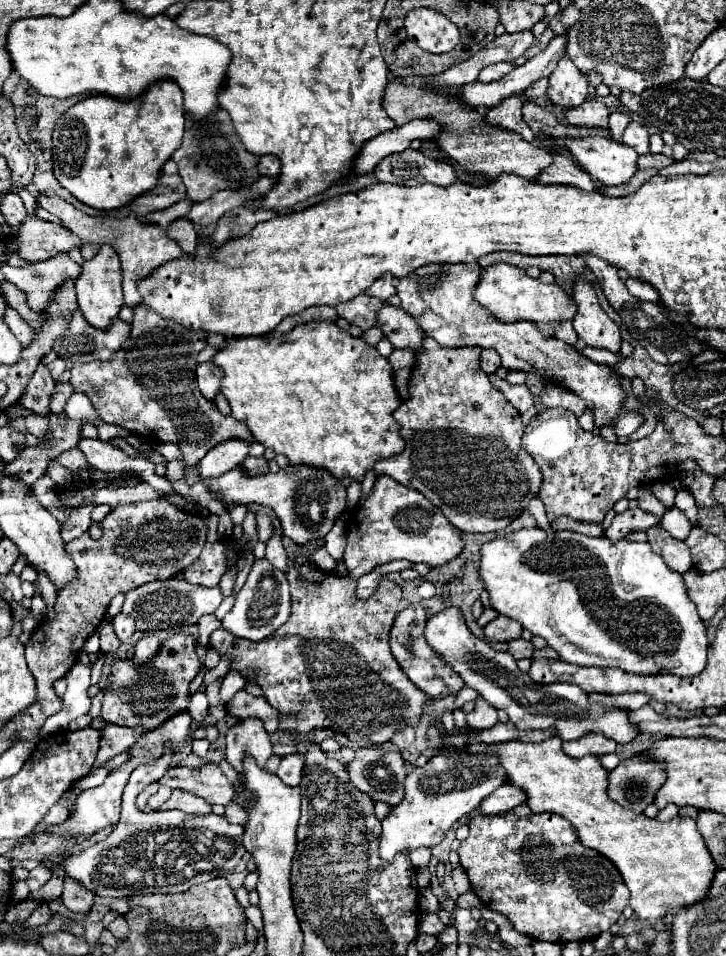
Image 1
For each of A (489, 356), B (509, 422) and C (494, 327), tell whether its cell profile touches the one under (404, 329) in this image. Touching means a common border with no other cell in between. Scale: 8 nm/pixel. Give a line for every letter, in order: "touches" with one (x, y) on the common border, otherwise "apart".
A: apart
B: touches (420, 344)
C: touches (413, 318)

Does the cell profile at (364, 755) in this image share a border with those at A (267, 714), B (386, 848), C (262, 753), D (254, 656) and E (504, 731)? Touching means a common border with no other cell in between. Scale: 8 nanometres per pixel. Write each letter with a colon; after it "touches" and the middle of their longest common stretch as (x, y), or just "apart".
A: apart
B: touches (403, 791)
C: apart
D: touches (374, 744)
E: apart

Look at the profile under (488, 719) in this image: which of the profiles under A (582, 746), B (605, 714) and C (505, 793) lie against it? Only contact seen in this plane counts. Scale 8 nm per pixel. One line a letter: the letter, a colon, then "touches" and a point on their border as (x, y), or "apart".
A: apart
B: touches (488, 702)
C: apart

